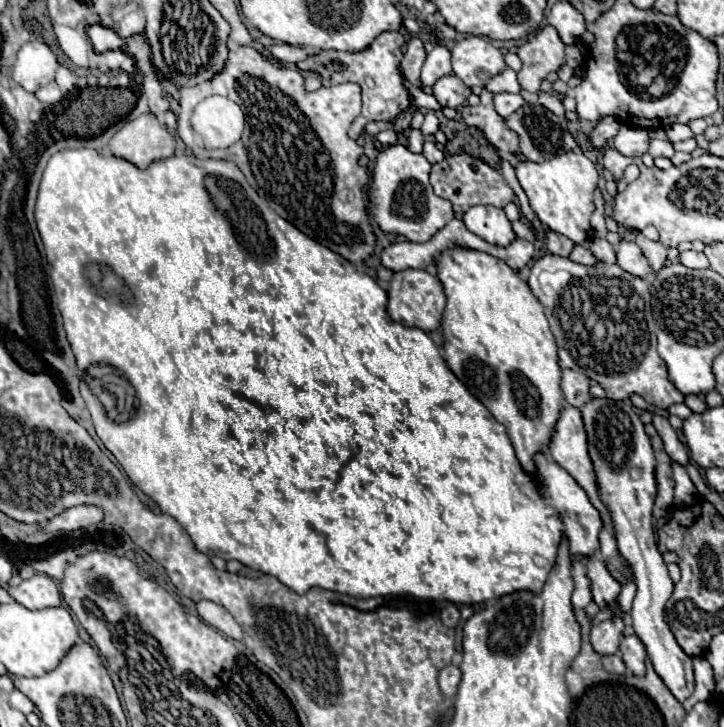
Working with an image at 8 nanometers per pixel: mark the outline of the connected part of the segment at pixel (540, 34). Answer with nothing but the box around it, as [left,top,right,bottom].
[517,25,565,93]

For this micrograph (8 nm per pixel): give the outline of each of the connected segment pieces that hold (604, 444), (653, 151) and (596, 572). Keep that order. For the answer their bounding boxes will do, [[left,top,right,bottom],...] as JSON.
[[581,399,695,703],[649,139,675,159],[585,555,621,607]]

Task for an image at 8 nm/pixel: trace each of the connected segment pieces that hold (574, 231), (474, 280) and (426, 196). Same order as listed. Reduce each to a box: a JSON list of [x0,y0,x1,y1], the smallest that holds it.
[[515,151,599,245],[437,249,565,477],[369,145,455,243]]

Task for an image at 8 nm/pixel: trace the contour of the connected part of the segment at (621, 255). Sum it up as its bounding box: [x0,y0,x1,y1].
[617,241,653,279]

